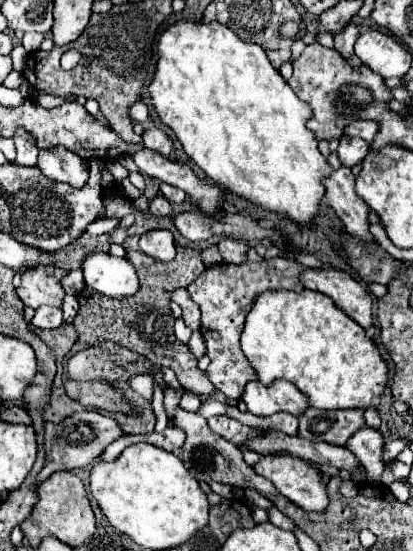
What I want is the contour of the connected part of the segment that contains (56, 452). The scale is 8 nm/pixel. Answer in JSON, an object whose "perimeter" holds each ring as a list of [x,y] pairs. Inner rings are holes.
{"perimeter":[[[76,412],[72,416],[68,416],[64,422],[60,424],[46,424],[46,466],[44,470],[38,474],[38,482],[44,482],[48,476],[52,476],[58,470],[76,470],[76,468],[86,468],[88,464],[92,464],[96,458],[102,456],[104,448],[108,444],[112,444],[114,440],[126,436],[126,432],[122,430],[122,426],[108,416],[102,416],[98,412]]]}

